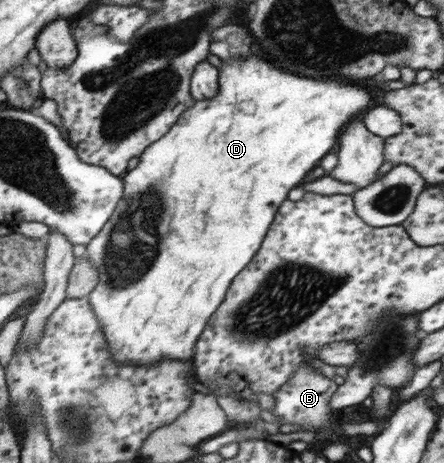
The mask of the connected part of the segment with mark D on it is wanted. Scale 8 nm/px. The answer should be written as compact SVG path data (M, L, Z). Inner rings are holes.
M256 49L245 59L222 60L220 71L220 91L216 97L196 101L188 110L185 110L170 132L158 142L150 145L139 163L134 169L129 170L123 177L126 185L126 196L116 207L111 221L104 226L103 232L94 237L86 246L86 254L90 260L100 267L100 282L91 292L88 299L92 303L100 324L104 327L114 360L120 364L158 365L160 361L172 359L190 361L195 356L195 348L202 336L204 329L210 322L212 314L218 310L227 298L226 292L231 288L230 284L244 269L254 260L256 252L260 250L267 238L267 232L275 222L276 208L280 202L286 201L286 194L290 188L294 188L302 178L304 172L310 172L316 166L316 160L330 152L330 148L336 144L336 136L342 130L342 124L348 124L360 112L370 108L372 94L368 88L360 84L352 84L349 80L314 80L312 78L300 78L289 72L280 70L270 59L262 56Z

